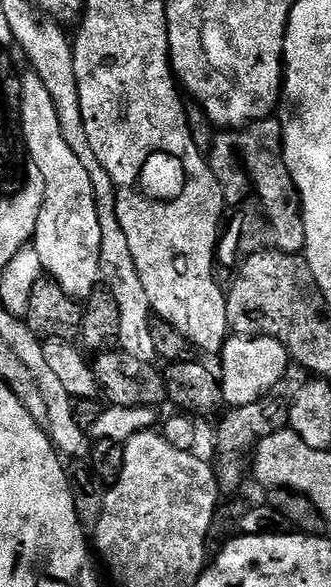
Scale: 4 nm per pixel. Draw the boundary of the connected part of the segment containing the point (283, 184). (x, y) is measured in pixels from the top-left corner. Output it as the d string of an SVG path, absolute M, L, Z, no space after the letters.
M273 116L263 118L261 122L254 122L250 126L243 128L228 128L217 133L210 149L210 161L212 171L216 173L216 179L224 189L225 203L232 204L239 198L244 198L248 194L248 189L256 193L259 209L262 211L269 224L272 226L272 241L275 249L284 254L303 255L306 244L306 224L300 211L300 193L296 190L296 185L284 158L284 128L280 124L279 117Z

